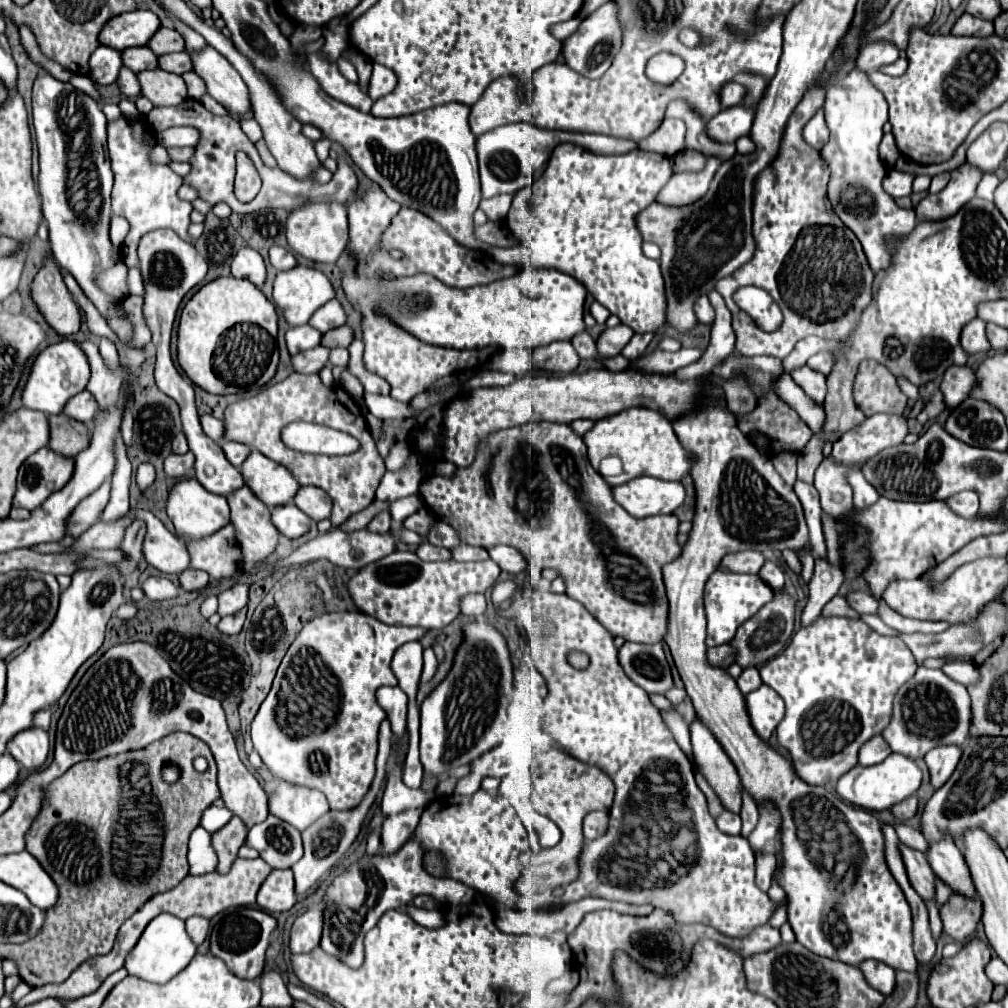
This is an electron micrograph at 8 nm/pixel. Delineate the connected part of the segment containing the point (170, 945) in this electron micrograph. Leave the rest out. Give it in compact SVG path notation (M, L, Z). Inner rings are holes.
M160 913L148 923L138 943L134 945L134 949L126 955L124 969L128 971L128 975L138 977L138 979L144 979L150 983L166 983L172 977L176 977L190 963L194 955L196 955L196 945L186 935L184 921L178 919L176 915Z

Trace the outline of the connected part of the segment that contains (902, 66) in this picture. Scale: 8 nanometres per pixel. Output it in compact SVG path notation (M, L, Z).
M900 57L898 61L894 61L894 63L890 63L890 65L880 67L880 71L882 71L882 73L886 73L886 75L892 75L892 77L898 77L898 75L902 75L902 73L906 71L906 67L908 67L908 61Z

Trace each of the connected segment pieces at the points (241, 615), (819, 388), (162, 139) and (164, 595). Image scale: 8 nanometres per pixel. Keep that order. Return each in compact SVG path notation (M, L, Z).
M246 609L234 613L234 615L228 615L228 617L222 617L222 621L218 623L218 629L226 635L236 635L240 633L242 625L244 625L244 619L246 619Z
M800 367L794 369L790 373L794 377L794 381L818 403L824 403L824 395L826 395L826 375L812 371L810 367Z
M172 127L158 133L158 143L162 147L194 147L200 139L200 133L192 127Z
M148 577L142 583L142 591L146 599L150 601L164 601L164 599L174 599L180 595L178 587L166 577Z

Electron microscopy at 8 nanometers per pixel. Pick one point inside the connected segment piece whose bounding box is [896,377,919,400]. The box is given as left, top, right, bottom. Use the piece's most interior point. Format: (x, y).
(911, 391)

